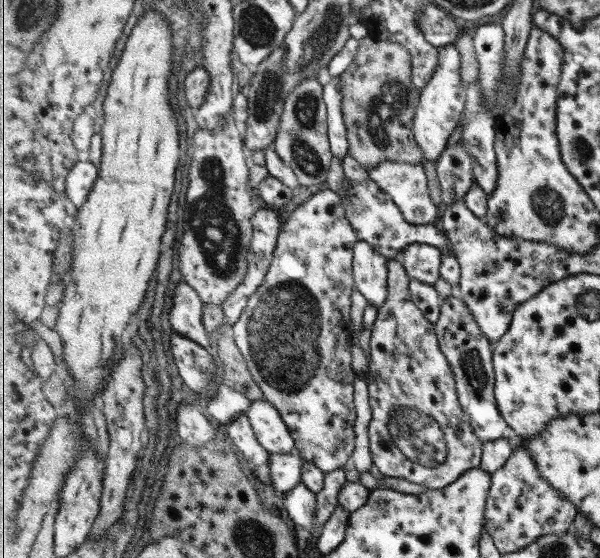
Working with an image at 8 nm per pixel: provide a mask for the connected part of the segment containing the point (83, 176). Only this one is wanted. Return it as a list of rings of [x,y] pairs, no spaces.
[[[77,162],[71,168],[66,179],[65,193],[75,207],[80,208],[85,205],[99,176],[99,168],[93,162]]]

